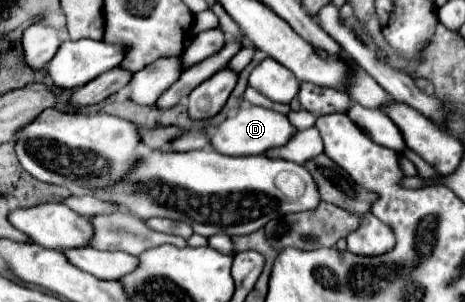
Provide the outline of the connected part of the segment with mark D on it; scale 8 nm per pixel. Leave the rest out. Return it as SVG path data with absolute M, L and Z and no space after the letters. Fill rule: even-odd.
M242 106L234 116L226 118L218 126L216 134L212 134L210 138L210 144L212 148L216 148L216 152L226 156L250 156L250 154L264 154L272 148L286 146L292 134L296 134L296 128L288 120L288 116L262 106Z

